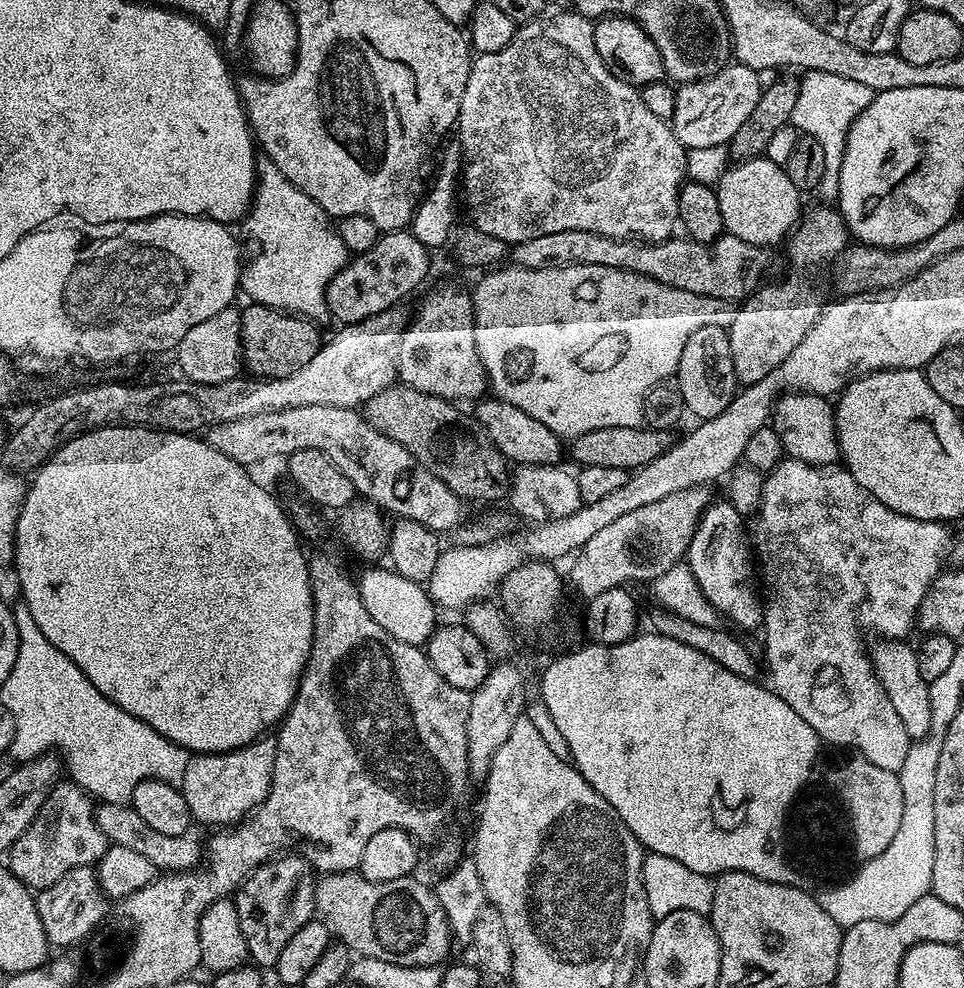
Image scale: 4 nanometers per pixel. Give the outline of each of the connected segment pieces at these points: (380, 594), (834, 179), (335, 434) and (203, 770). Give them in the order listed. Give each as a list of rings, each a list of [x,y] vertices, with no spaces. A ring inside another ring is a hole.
[[[368,566],[361,576],[358,576],[358,587],[362,606],[366,606],[366,614],[386,630],[398,642],[406,642],[417,646],[427,645],[432,633],[438,627],[436,620],[437,605],[433,604],[424,584],[415,584],[410,578],[402,578],[402,574],[393,572],[391,567],[376,568],[380,566]]]
[[[805,71],[804,77],[799,77],[796,89],[796,101],[794,102],[794,114],[792,115],[792,125],[803,135],[814,138],[822,145],[822,154],[826,158],[826,170],[822,170],[822,182],[818,182],[815,188],[815,195],[820,195],[824,202],[838,201],[838,174],[842,166],[842,154],[846,150],[848,131],[852,124],[870,106],[874,93],[870,86],[862,86],[859,82],[853,82],[851,78],[838,78],[838,74],[826,74],[825,72]]]
[[[290,406],[277,412],[213,424],[207,429],[206,439],[210,447],[245,466],[272,460],[275,456],[287,458],[307,448],[322,450],[322,454],[350,478],[357,493],[385,513],[393,512],[393,517],[418,522],[437,534],[461,527],[465,505],[454,491],[422,466],[410,451],[376,430],[355,408]]]
[[[265,734],[238,750],[189,755],[186,774],[182,774],[178,787],[185,796],[193,821],[220,830],[239,824],[245,816],[255,812],[272,785],[275,757],[276,737],[272,734]]]

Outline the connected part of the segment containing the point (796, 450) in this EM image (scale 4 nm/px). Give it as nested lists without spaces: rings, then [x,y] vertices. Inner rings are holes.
[[[785,392],[773,407],[770,424],[776,429],[778,438],[782,438],[784,451],[791,459],[801,460],[803,464],[812,464],[816,468],[828,468],[840,460],[836,413],[825,397],[809,392]]]

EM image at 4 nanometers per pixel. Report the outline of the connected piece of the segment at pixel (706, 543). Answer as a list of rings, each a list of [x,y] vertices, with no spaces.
[[[720,498],[717,504],[716,501],[709,503],[700,518],[700,525],[694,530],[686,563],[717,614],[723,619],[725,616],[736,628],[759,629],[762,624],[762,599],[756,593],[758,572],[749,545],[748,548],[744,545],[744,520],[745,517],[727,499]]]

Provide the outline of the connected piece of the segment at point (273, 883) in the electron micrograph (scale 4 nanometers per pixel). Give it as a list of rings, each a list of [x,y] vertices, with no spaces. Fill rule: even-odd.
[[[280,854],[266,861],[261,868],[249,872],[244,883],[236,889],[234,899],[238,910],[238,926],[246,938],[248,954],[253,965],[271,969],[278,962],[278,954],[286,942],[302,930],[317,915],[315,890],[317,877],[314,869],[299,854]]]

